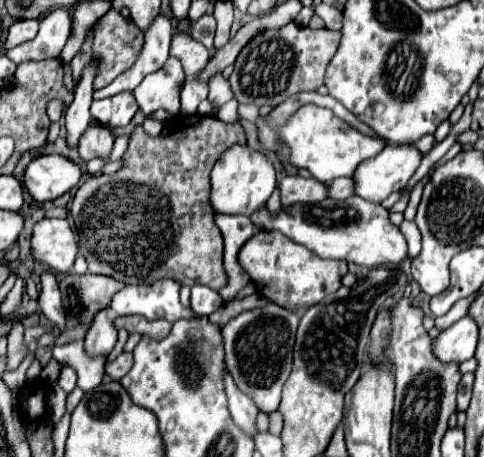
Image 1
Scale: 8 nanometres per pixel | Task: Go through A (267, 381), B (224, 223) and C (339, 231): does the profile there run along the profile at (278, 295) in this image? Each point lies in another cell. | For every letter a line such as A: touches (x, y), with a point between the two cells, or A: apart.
A: touches (284, 307)
B: touches (240, 248)
C: touches (304, 245)

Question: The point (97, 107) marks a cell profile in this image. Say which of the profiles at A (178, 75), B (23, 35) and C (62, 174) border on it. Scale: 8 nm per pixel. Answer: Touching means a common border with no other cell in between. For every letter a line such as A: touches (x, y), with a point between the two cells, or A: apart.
A: touches (137, 100)
B: apart
C: apart

